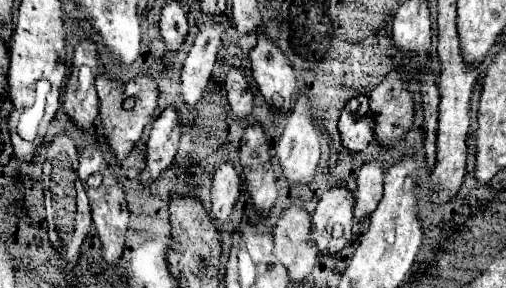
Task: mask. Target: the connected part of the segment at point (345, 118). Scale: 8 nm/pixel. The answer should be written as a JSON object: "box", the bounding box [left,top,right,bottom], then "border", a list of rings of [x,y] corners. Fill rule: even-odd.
{"box":[338,96,374,154],"border":[[[368,96],[352,98],[342,110],[338,122],[340,142],[346,148],[346,152],[350,154],[364,152],[372,140],[372,130],[374,130],[374,120],[368,106]]]}

